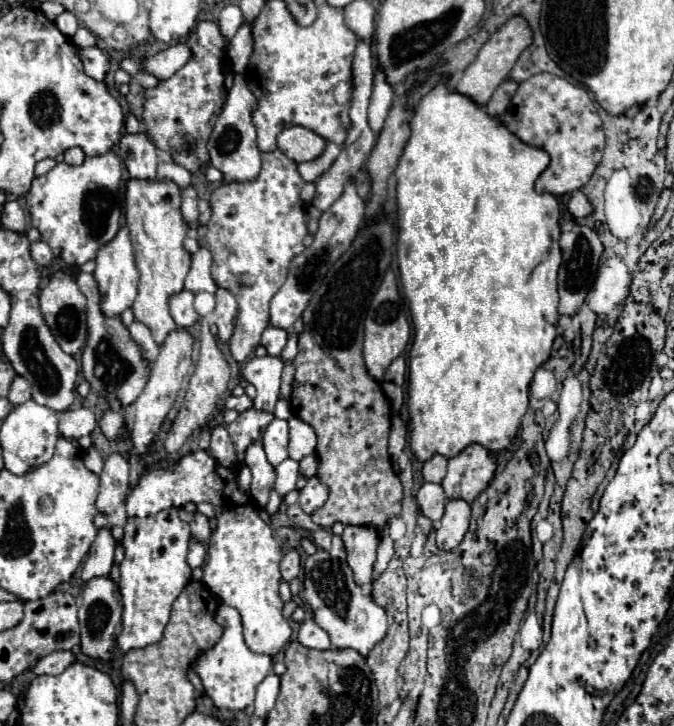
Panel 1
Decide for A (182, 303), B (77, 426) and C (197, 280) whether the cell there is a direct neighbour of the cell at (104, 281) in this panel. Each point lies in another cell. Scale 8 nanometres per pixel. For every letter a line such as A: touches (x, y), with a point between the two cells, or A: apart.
A: apart
B: apart
C: apart

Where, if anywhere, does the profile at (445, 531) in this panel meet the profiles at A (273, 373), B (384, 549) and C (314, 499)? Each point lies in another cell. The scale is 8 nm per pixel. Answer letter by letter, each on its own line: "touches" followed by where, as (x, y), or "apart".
A: apart
B: apart
C: apart

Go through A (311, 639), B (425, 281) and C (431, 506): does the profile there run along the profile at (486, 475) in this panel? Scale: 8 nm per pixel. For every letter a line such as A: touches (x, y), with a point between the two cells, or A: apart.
A: apart
B: touches (470, 445)
C: touches (443, 491)

